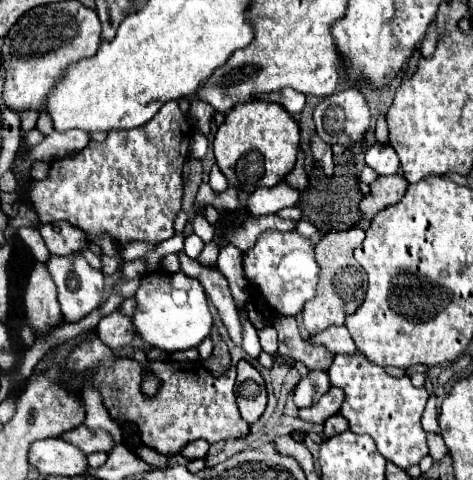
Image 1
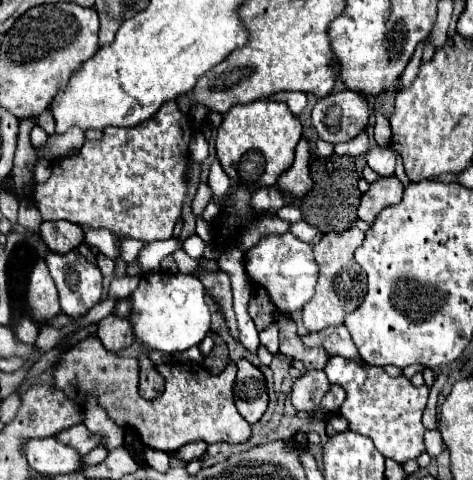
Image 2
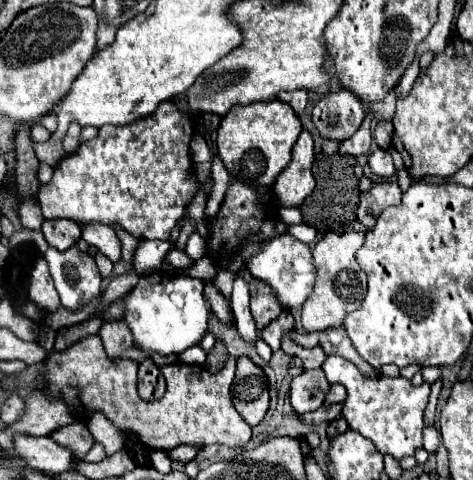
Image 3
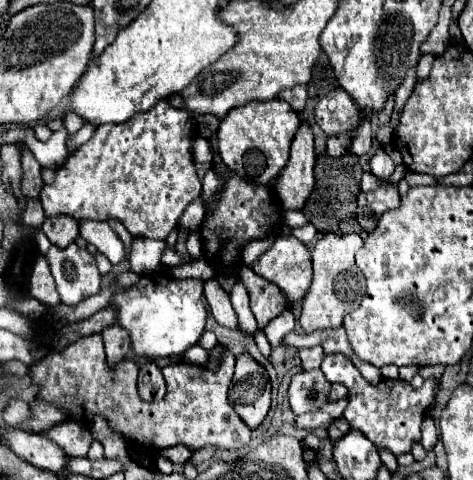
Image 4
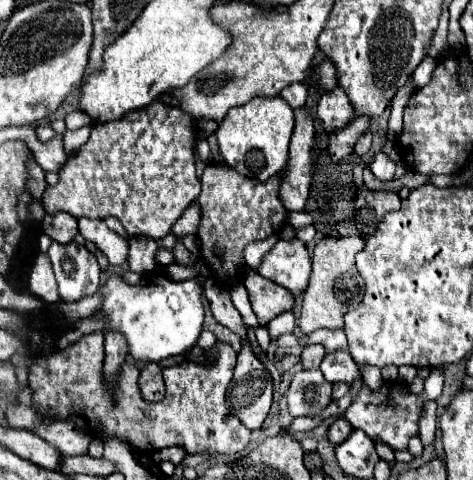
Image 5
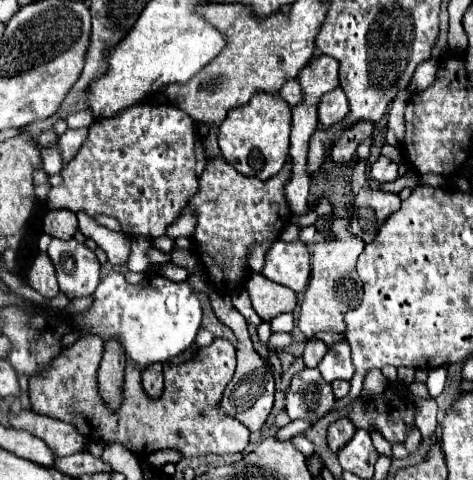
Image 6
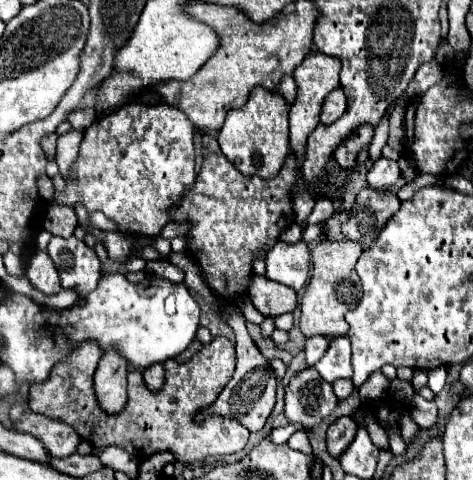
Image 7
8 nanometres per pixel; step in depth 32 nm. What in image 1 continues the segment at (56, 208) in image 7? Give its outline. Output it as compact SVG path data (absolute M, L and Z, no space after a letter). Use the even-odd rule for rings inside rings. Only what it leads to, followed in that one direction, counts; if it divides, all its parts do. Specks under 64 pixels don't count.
M54 222L54 224L42 224L40 234L50 250L50 254L56 256L68 256L80 252L82 246L86 246L86 234L68 224L68 222Z

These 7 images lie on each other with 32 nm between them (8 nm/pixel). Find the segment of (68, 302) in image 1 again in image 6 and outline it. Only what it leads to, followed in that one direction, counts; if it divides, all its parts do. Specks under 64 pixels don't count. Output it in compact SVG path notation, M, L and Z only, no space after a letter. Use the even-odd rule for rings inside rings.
M52 238L48 256L54 262L60 290L70 298L90 296L100 282L100 262L96 254L76 238Z

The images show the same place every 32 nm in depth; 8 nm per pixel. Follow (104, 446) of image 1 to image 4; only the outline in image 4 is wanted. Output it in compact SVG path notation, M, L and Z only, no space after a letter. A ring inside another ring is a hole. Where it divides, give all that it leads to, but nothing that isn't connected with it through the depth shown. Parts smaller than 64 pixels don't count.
M74 420L60 422L40 434L60 446L64 452L68 452L68 456L86 456L92 442L92 434L88 432L88 428L76 424Z

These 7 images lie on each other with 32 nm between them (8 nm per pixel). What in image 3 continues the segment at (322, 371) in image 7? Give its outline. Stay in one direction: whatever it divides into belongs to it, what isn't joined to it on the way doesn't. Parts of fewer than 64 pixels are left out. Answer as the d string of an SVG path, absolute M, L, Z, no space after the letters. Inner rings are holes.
M328 356L322 364L322 370L328 382L342 384L348 390L342 416L352 430L368 436L378 448L378 452L390 454L400 460L402 456L412 456L414 450L422 446L424 408L428 404L432 384L424 382L420 388L416 388L402 376L386 378L382 374L376 380L368 380L350 360L342 356Z

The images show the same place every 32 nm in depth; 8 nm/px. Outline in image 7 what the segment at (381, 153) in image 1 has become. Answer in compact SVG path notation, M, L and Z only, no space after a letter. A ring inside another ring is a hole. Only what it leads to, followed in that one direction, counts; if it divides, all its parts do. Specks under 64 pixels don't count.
M378 158L368 172L368 186L378 192L388 192L390 186L394 186L400 180L400 170L394 160Z

